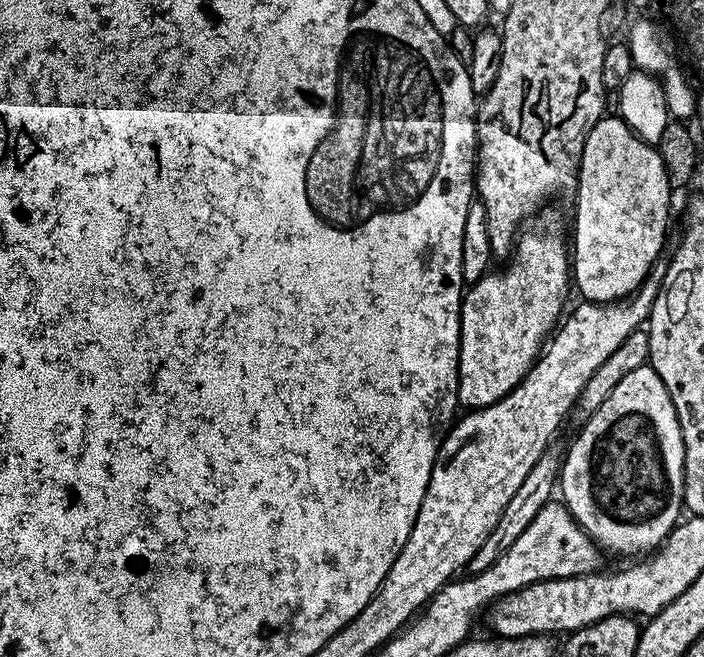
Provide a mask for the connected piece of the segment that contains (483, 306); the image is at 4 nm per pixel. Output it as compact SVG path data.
M545 206L531 217L521 227L515 241L514 251L511 253L510 259L507 261L508 269L505 272L489 271L478 283L471 285L463 293L460 302L460 385L456 391L459 403L465 404L465 409L475 410L484 408L488 404L493 404L502 399L506 394L510 394L510 390L514 390L518 386L518 382L522 382L522 378L532 369L536 363L542 349L545 347L546 341L551 337L554 329L561 323L562 317L565 315L566 307L564 303L568 300L568 288L570 292L570 280L568 284L568 276L570 277L570 244L564 241L564 216L556 208Z

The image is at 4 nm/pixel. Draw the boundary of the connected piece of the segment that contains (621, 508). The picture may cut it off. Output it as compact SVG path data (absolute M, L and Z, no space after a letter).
M645 366L634 370L631 374L626 374L626 378L622 378L622 382L618 382L618 386L614 386L614 390L610 390L610 398L606 398L606 402L602 402L602 406L598 406L598 410L594 410L587 417L588 420L584 424L584 429L576 436L576 441L572 444L568 456L563 457L562 467L558 477L558 492L562 494L562 503L568 507L568 512L578 522L580 529L590 537L595 544L605 553L613 552L616 556L636 556L639 552L643 554L651 553L653 550L660 548L663 541L671 534L673 528L685 511L684 506L684 443L682 442L682 430L678 426L678 418L674 406L670 402L670 394L666 394L666 386L662 386L662 378L658 378L658 374L651 366Z

